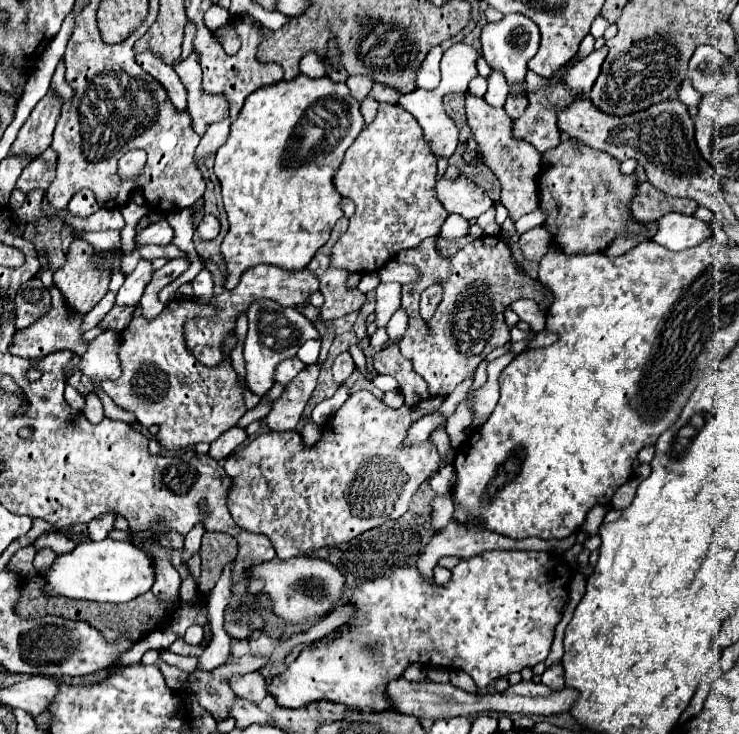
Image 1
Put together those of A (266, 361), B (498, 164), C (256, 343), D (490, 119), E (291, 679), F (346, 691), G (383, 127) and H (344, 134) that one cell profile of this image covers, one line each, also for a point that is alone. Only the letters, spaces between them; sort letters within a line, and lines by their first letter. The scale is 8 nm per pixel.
A C
B D
E F
G
H

